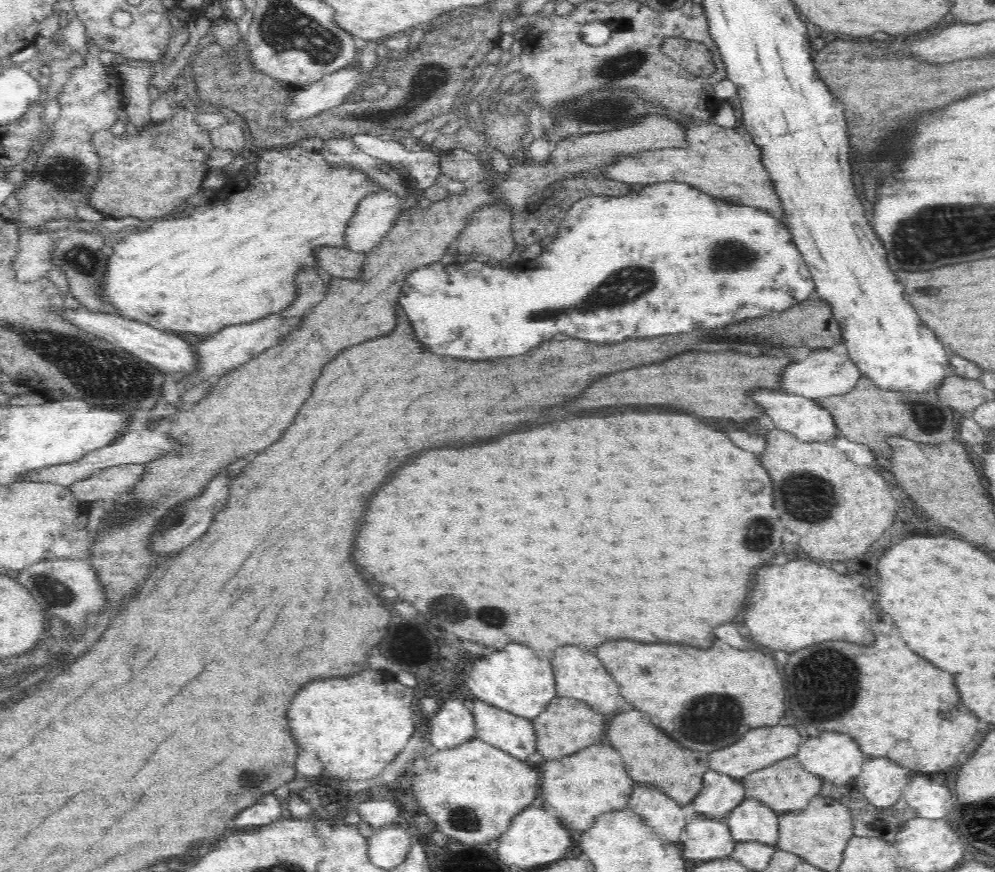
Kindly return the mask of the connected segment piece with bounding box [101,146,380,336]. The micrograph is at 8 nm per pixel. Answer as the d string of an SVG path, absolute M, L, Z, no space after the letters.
M286 146L284 148L267 147L261 149L256 155L256 176L248 180L247 188L237 191L224 200L216 200L212 204L204 204L189 211L187 215L171 220L159 219L151 227L144 231L133 231L131 234L125 233L125 237L112 245L113 253L108 257L106 276L104 276L101 286L101 296L118 316L146 322L150 326L156 326L158 330L174 330L176 332L190 332L190 334L204 334L209 336L220 332L226 326L236 326L244 322L252 322L266 316L280 312L291 305L297 297L295 278L304 267L314 267L318 269L315 259L315 250L320 247L344 247L345 230L348 221L358 209L360 202L366 198L367 194L375 191L380 185L374 183L366 173L352 166L345 164L332 166L322 158L319 151L311 151L300 146Z

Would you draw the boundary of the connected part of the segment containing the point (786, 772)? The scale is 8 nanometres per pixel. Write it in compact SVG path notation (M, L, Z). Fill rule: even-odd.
M796 756L784 758L766 766L763 769L755 770L740 779L744 785L746 798L754 798L762 801L766 806L772 808L777 813L787 813L802 810L808 806L811 798L819 794L824 780L821 776L808 772L800 764Z

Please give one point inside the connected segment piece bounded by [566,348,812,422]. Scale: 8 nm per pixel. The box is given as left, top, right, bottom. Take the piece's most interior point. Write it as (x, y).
(705, 384)

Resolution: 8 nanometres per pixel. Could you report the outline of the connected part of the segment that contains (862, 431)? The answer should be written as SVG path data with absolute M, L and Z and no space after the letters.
M862 375L848 394L816 399L834 418L837 430L852 442L870 446L872 450L886 450L888 436L902 436L914 442L936 444L938 440L950 440L956 434L954 410L944 405L934 391L910 392L878 387L870 377Z

